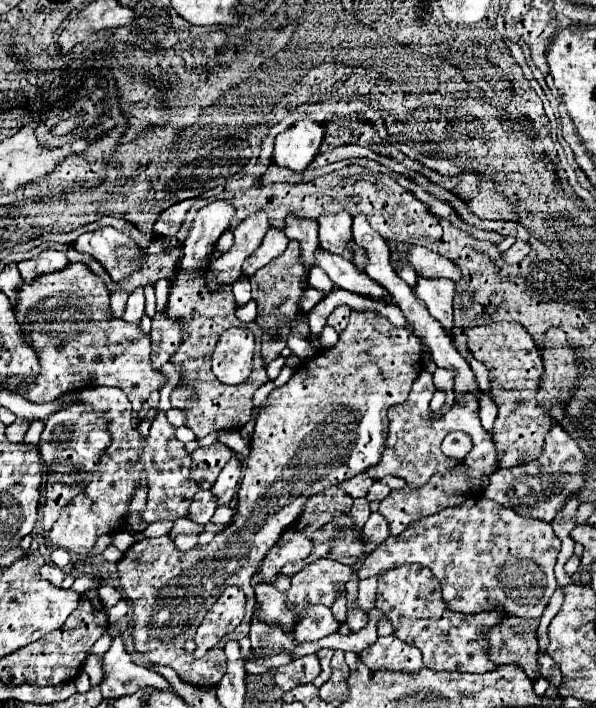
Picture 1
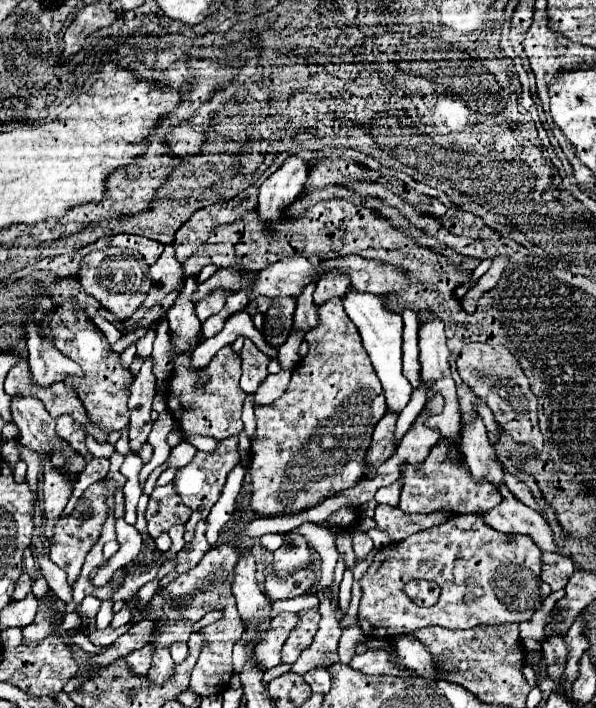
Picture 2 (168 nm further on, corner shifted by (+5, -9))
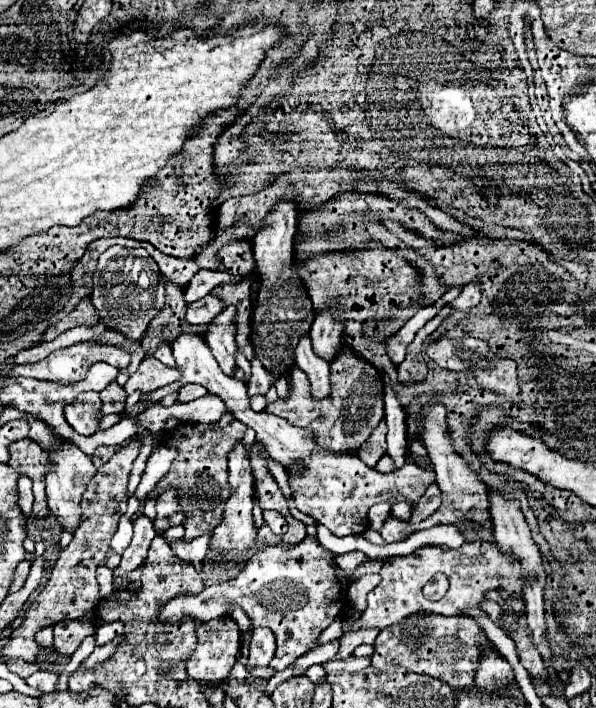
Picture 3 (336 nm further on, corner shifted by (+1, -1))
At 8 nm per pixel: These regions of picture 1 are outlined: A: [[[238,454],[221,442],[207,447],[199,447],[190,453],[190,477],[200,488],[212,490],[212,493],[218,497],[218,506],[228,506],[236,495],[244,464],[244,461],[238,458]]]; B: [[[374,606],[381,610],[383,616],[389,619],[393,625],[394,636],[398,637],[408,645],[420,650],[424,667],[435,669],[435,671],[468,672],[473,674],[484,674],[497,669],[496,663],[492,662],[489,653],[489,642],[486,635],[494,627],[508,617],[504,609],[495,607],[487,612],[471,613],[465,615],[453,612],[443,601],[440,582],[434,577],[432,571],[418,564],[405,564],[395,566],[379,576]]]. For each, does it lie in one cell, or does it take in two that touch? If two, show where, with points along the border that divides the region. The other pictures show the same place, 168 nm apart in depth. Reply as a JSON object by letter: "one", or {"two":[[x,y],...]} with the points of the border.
{"A":{"two":[[232,450],[227,463],[217,474],[211,488]]},"B":"one"}

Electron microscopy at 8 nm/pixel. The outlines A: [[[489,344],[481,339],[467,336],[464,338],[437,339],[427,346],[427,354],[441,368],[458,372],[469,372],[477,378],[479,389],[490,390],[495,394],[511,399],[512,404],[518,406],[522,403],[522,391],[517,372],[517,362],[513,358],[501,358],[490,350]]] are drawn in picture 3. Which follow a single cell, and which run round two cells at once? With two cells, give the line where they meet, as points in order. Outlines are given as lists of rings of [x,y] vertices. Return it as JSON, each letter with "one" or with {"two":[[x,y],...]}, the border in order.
{"A":"one"}

